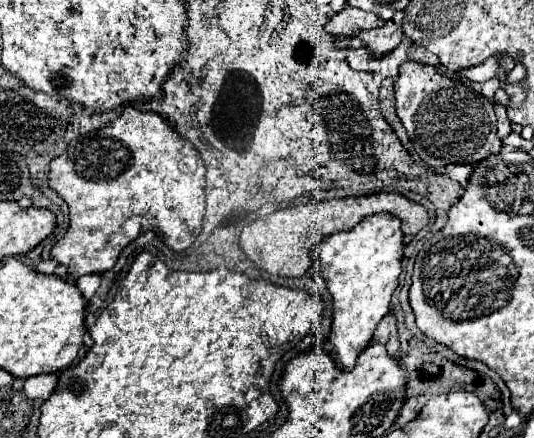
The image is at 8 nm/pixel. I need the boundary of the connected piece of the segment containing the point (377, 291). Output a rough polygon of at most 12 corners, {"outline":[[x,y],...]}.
{"outline":[[368,216],[320,244],[344,370],[370,344],[402,272],[404,234]]}

